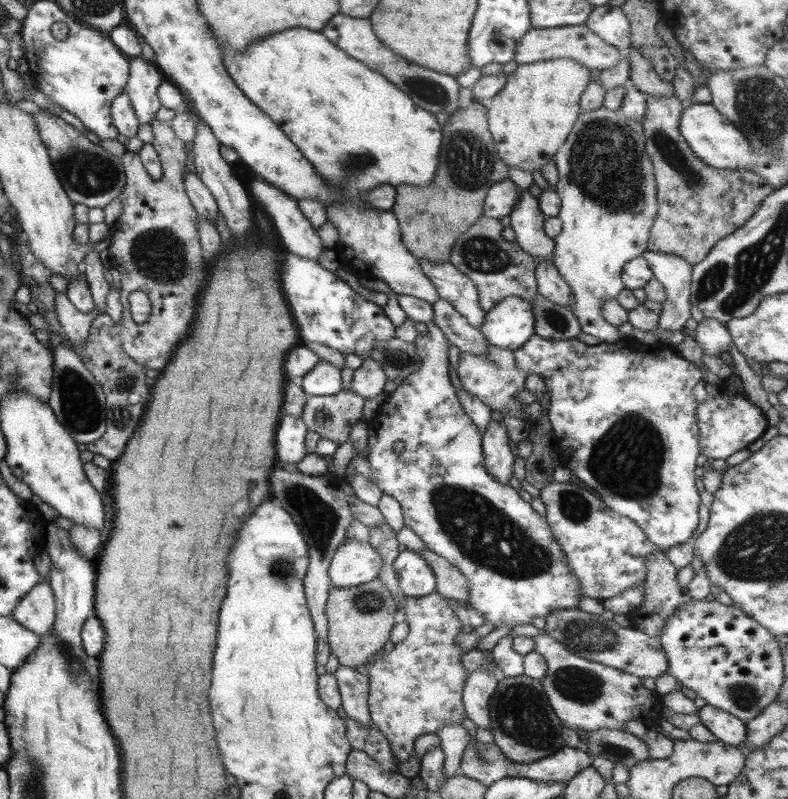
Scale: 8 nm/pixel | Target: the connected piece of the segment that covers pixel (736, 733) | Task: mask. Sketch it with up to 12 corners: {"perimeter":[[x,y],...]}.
{"perimeter":[[711,705],[698,718],[717,741],[738,749],[745,723]]}

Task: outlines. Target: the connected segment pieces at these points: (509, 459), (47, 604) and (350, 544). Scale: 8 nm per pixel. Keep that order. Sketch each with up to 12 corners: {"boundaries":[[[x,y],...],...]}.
{"boundaries":[[[501,422],[481,438],[483,467],[508,484],[514,456]],[[47,580],[34,586],[11,617],[38,637],[52,629],[54,598]],[[346,540],[330,560],[331,588],[351,588],[379,574],[369,541]]]}

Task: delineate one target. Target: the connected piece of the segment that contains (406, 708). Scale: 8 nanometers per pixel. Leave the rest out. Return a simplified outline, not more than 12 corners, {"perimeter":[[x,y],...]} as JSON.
{"perimeter":[[437,593],[367,662],[367,710],[397,762],[463,720],[461,623]]}

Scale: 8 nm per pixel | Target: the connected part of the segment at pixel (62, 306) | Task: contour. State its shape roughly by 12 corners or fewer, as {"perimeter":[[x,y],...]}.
{"perimeter":[[55,292],[55,316],[72,348],[89,337],[98,308],[79,312]]}

